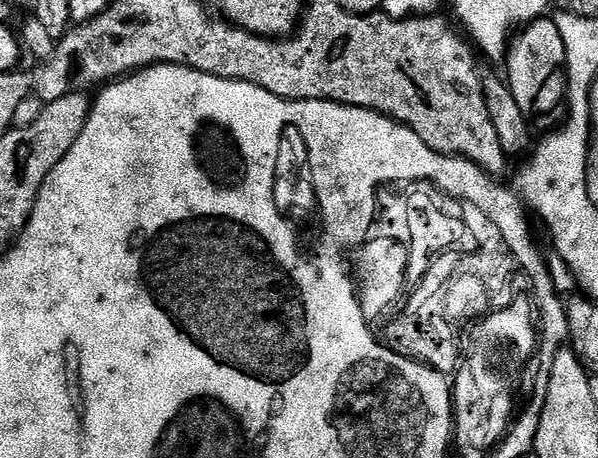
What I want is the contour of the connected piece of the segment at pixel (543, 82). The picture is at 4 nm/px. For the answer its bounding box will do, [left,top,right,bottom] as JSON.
[505,16,569,132]

